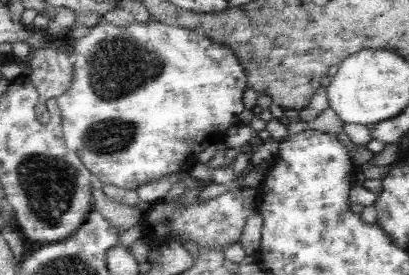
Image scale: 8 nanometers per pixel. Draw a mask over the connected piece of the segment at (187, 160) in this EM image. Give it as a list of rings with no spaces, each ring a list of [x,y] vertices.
[[[159,18],[149,22],[137,22],[121,25],[101,20],[96,26],[89,27],[89,32],[81,38],[71,40],[69,48],[70,63],[72,66],[70,82],[56,103],[61,114],[61,124],[64,126],[64,137],[67,147],[77,153],[84,165],[106,184],[114,184],[120,188],[136,189],[160,178],[184,172],[197,162],[197,156],[207,148],[222,139],[226,130],[240,123],[239,114],[245,110],[243,105],[243,92],[249,88],[249,80],[245,68],[241,65],[237,52],[229,44],[219,43],[209,38],[200,28],[181,27],[181,24],[165,23]]]

